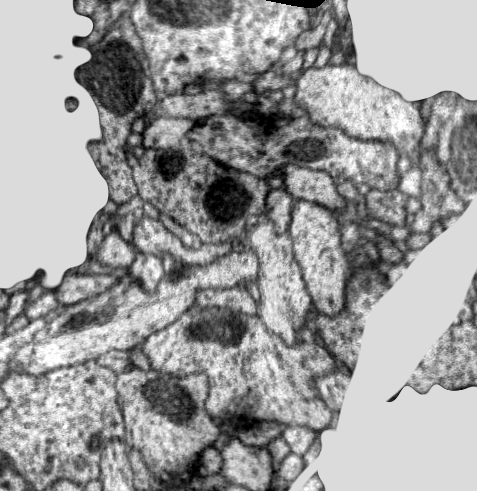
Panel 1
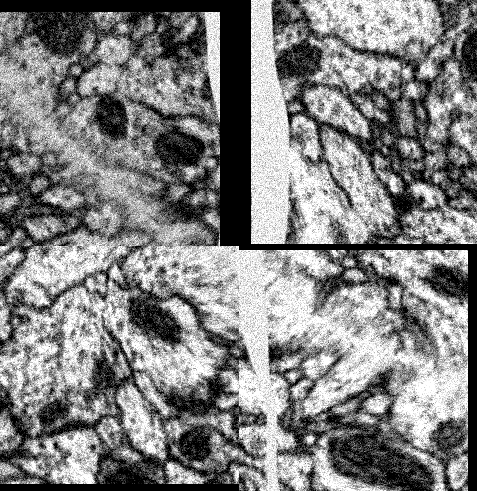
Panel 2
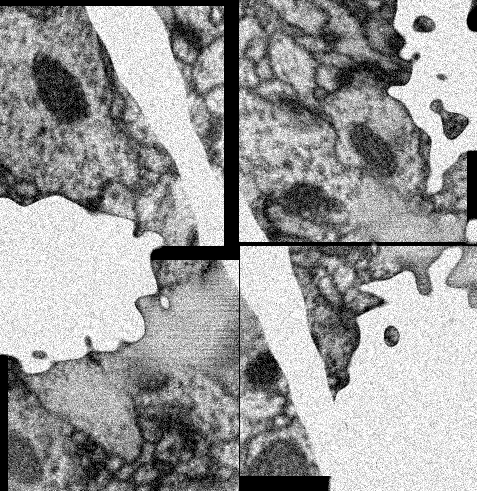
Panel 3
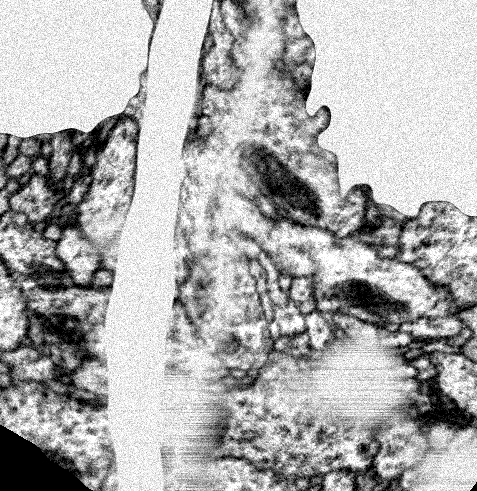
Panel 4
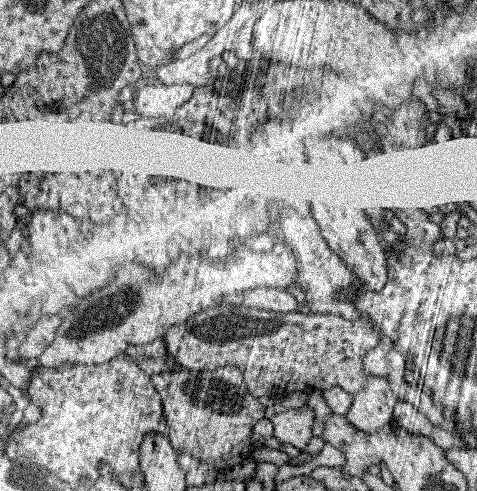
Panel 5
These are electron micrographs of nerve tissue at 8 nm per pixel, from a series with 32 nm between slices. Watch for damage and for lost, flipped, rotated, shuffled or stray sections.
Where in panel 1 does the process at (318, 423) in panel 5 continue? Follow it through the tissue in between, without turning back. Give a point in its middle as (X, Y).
(278, 448)

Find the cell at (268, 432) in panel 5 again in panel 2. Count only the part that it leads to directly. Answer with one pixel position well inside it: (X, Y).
(231, 385)

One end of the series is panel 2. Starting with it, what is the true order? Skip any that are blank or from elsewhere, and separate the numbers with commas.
2, 3, 1, 4, 5

